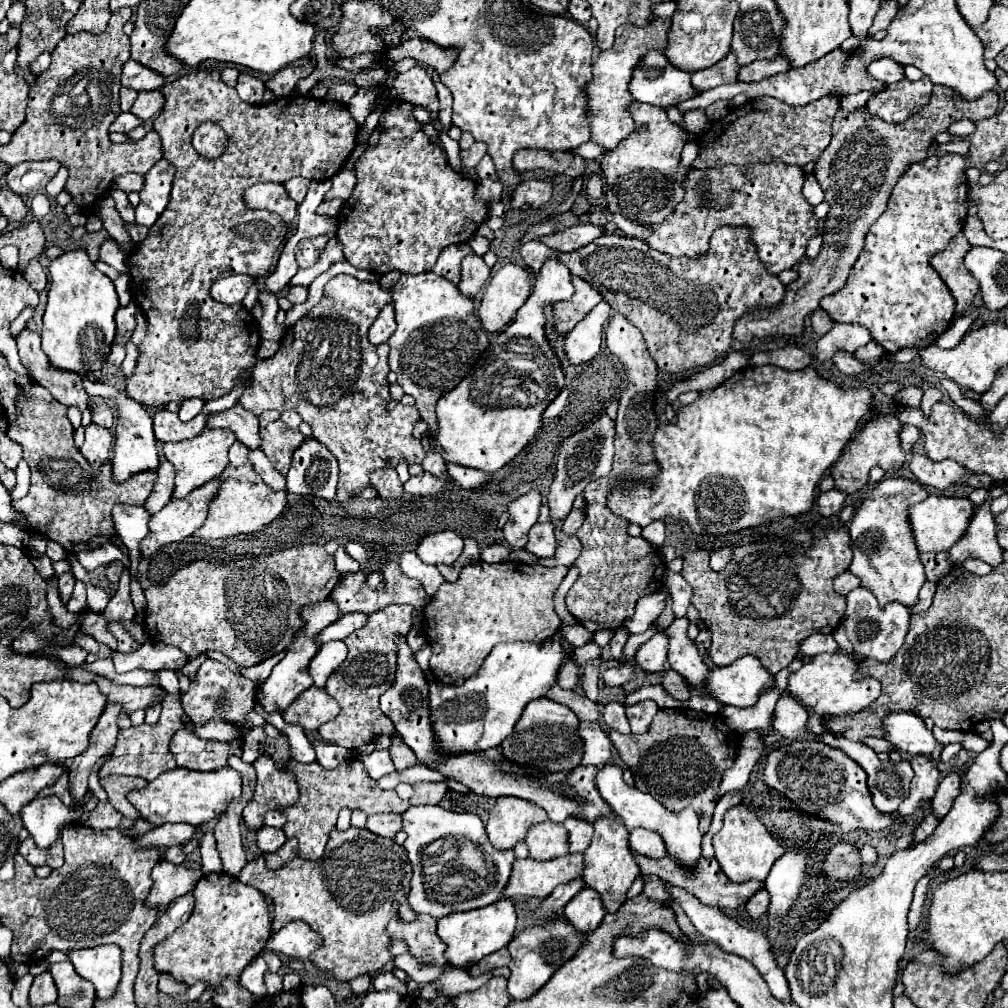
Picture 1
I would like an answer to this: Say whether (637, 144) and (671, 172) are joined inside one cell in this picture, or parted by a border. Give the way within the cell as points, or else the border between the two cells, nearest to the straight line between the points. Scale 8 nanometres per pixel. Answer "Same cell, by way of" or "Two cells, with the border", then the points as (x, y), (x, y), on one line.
Same cell, by way of (669, 171)

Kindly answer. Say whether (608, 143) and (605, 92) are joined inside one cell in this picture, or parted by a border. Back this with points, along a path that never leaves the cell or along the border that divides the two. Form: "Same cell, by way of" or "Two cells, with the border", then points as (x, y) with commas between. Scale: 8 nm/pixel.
Same cell, by way of (605, 105)

